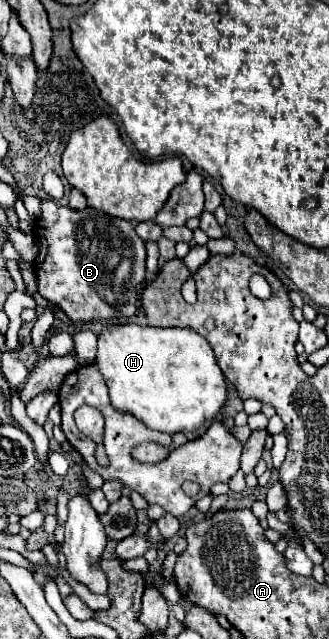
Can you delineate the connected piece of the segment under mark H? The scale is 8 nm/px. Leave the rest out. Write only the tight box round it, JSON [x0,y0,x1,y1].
[96,323,228,435]

